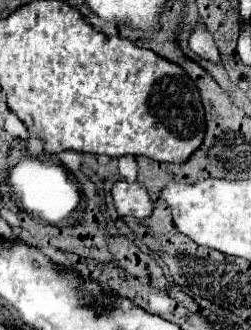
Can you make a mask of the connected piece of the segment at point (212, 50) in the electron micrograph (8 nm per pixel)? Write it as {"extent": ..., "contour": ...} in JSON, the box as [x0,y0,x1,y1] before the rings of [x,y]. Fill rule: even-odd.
{"extent":[189,29,221,65],"contour":[[[195,29],[189,37],[189,47],[191,51],[195,51],[199,57],[215,63],[215,65],[221,65],[221,55],[219,55],[219,49],[211,37],[209,31],[205,29]]]}

